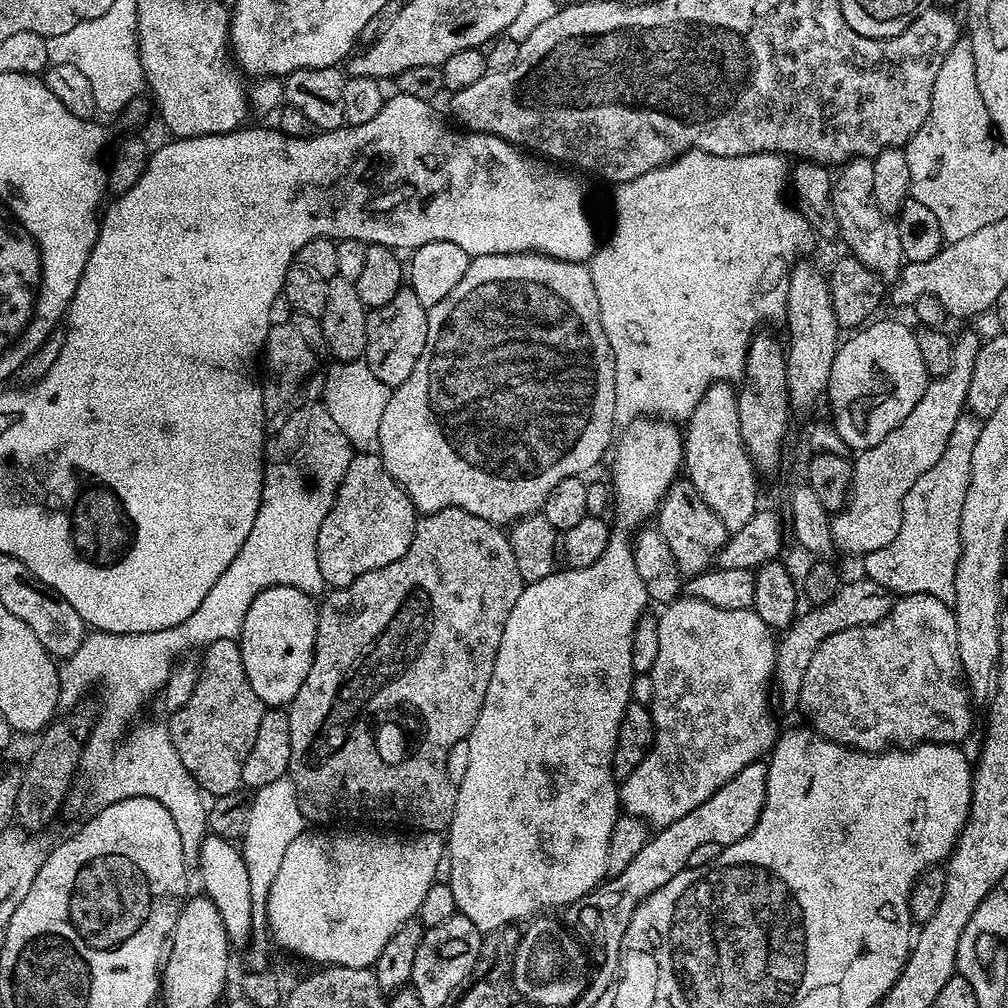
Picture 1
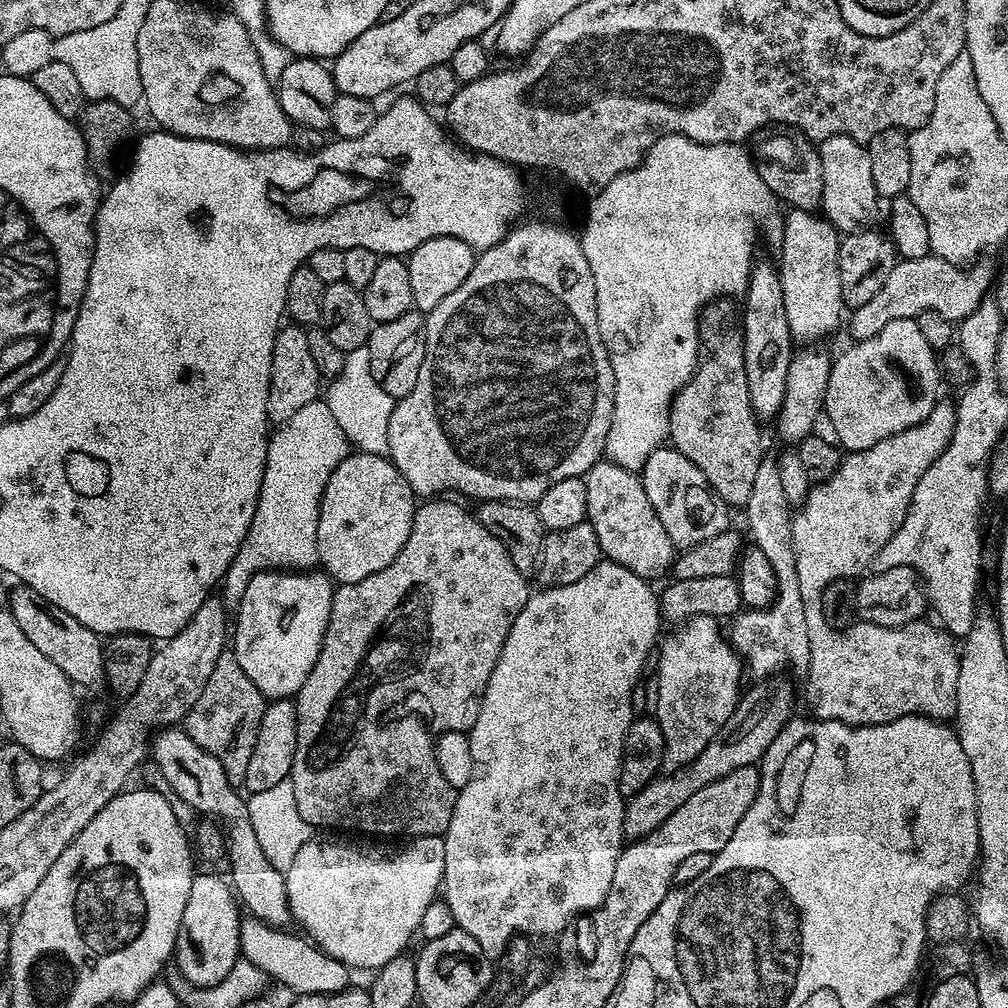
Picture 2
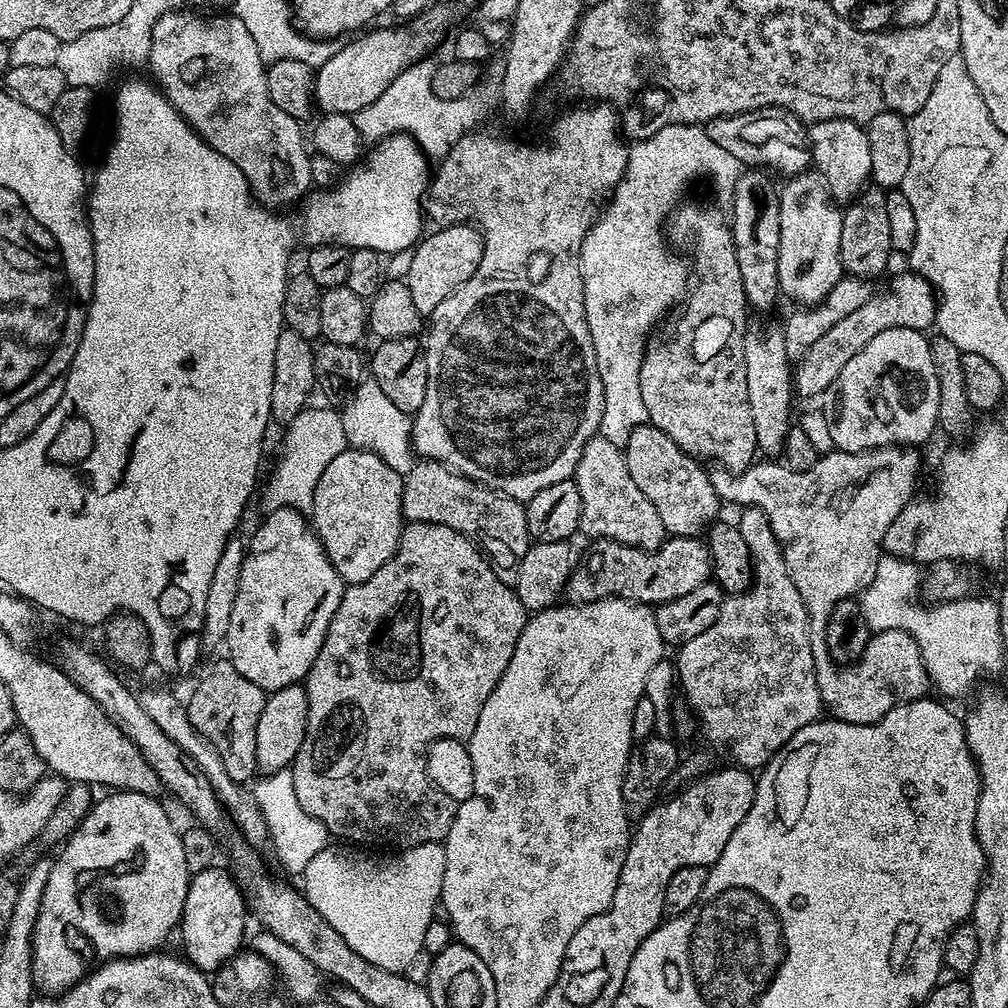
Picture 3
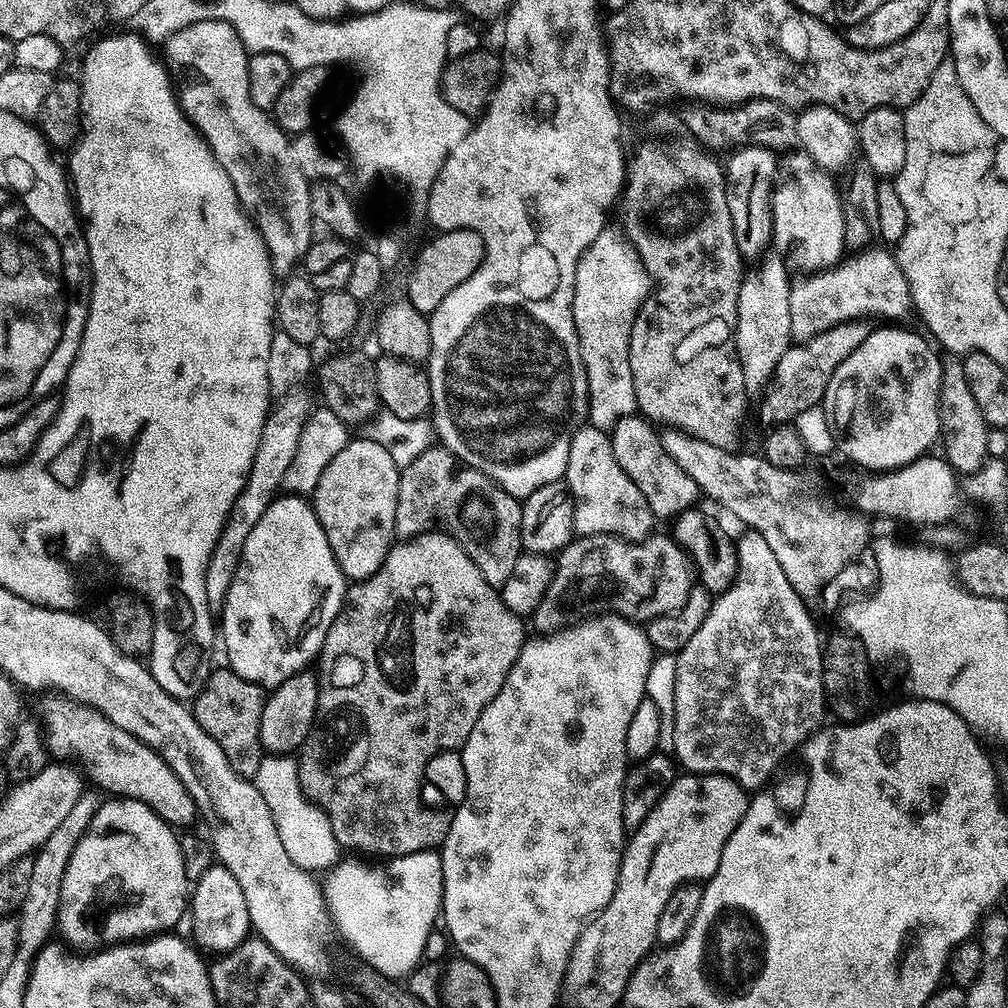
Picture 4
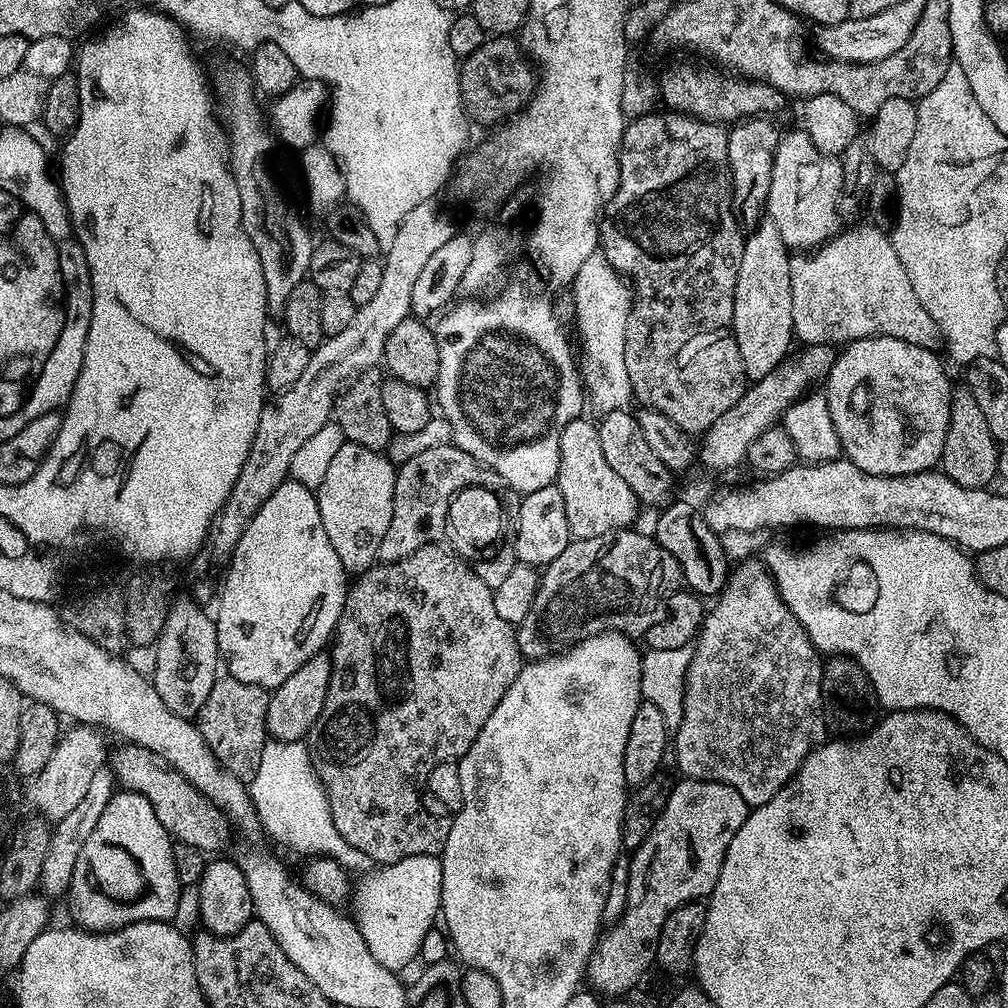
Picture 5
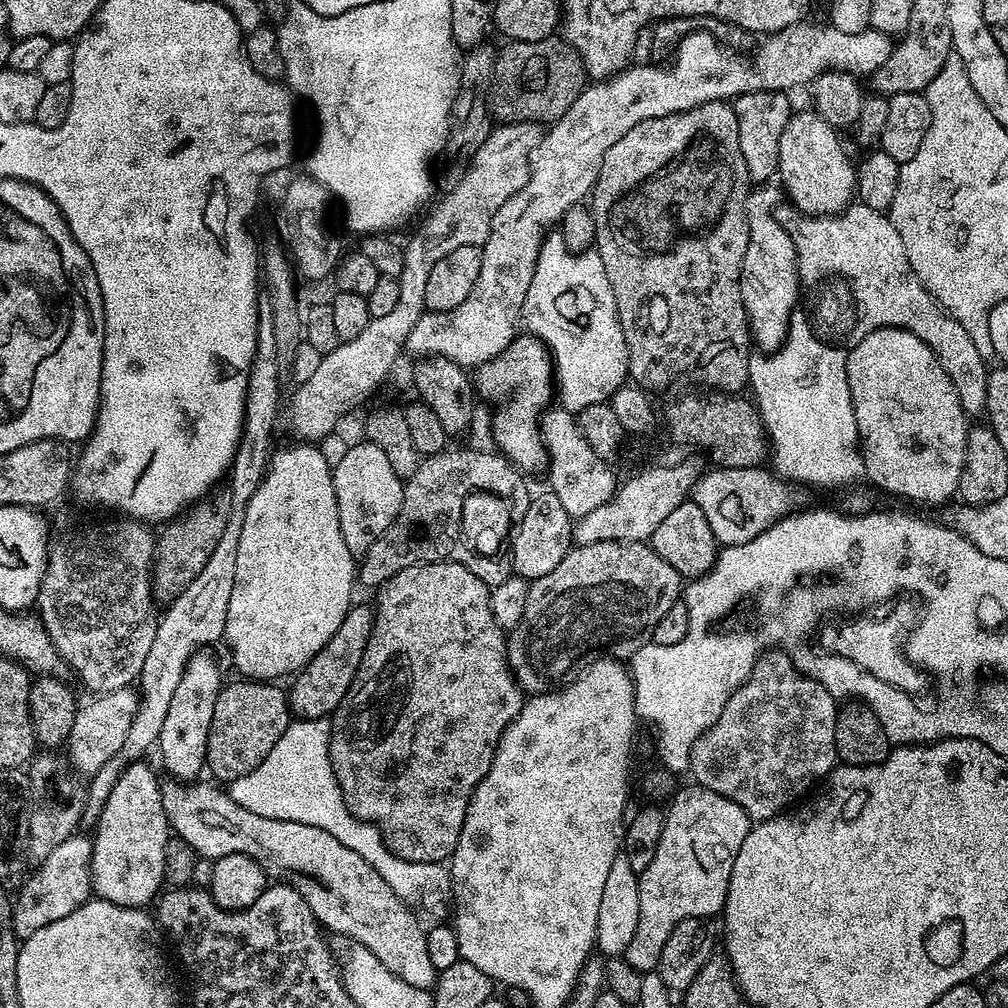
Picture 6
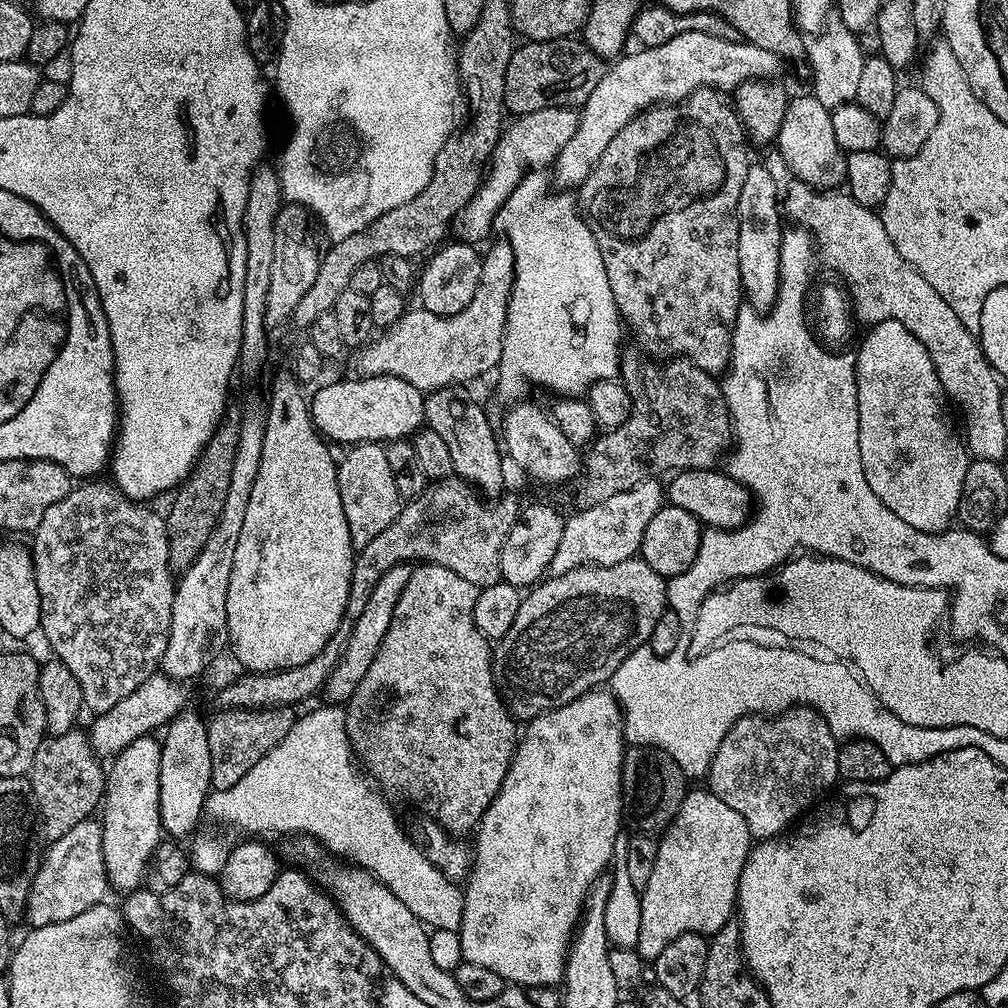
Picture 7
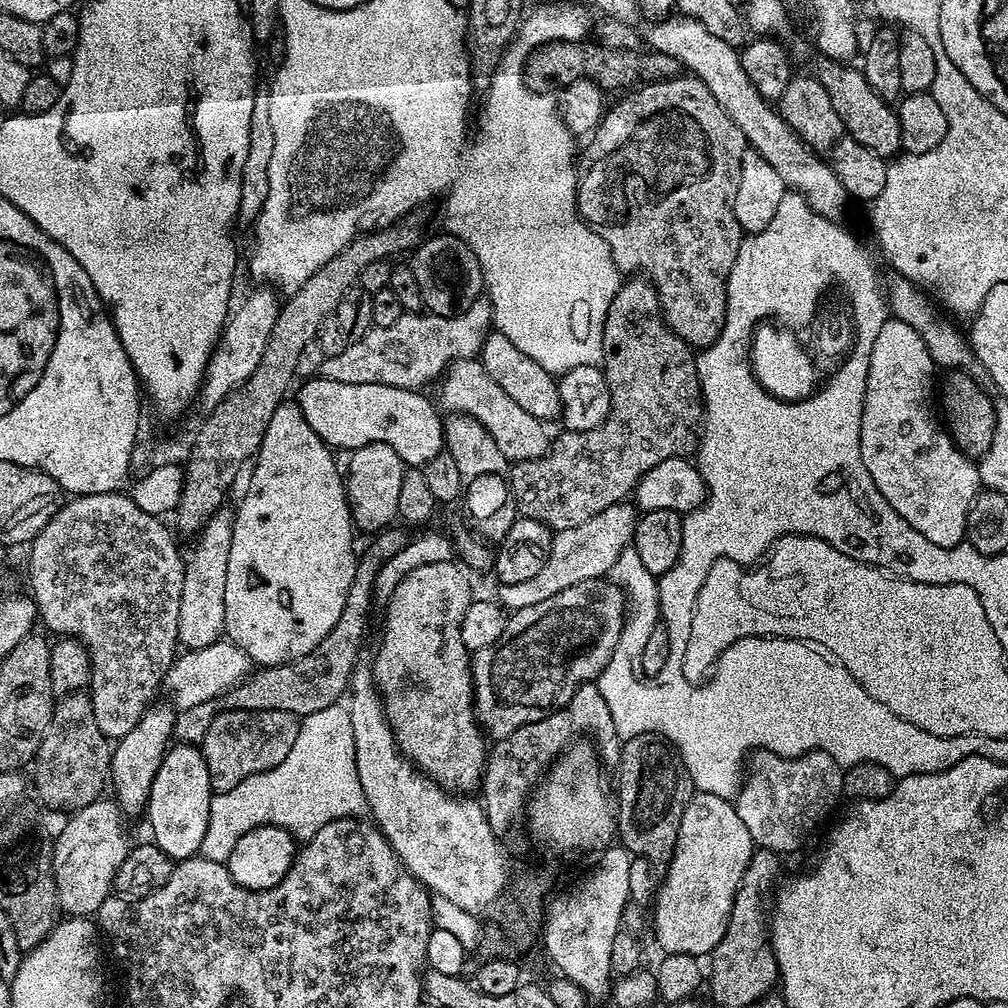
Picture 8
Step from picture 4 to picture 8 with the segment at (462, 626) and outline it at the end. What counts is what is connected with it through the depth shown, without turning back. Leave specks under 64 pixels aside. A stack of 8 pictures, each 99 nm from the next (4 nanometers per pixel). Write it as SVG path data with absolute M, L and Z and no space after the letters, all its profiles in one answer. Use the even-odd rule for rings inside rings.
M447 560L418 566L418 570L406 574L406 578L398 582L398 590L394 590L386 602L388 613L384 616L384 637L380 640L376 661L370 664L400 753L428 779L453 794L472 794L479 789L490 751L486 733L476 719L470 653L462 642L462 617L474 599L463 571L465 569L459 563Z

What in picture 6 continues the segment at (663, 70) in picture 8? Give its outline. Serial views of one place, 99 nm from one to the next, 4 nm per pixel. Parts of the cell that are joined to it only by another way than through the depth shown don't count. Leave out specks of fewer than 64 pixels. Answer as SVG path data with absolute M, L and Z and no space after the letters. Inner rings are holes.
M555 35L534 42L514 40L505 45L504 49L500 48L495 53L492 77L487 88L488 110L491 115L505 124L523 120L559 120L586 87L582 58L567 40Z

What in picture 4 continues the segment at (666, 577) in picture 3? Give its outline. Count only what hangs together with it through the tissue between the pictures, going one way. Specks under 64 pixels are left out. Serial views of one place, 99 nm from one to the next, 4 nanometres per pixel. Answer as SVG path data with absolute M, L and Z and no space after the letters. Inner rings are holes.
M649 535L639 542L622 540L618 536L581 536L561 548L554 560L552 581L546 586L546 594L542 594L542 600L530 617L531 631L533 628L534 633L540 636L550 636L553 632L562 632L605 614L620 616L631 622L647 622L679 610L694 587L690 562L667 535L656 535Z

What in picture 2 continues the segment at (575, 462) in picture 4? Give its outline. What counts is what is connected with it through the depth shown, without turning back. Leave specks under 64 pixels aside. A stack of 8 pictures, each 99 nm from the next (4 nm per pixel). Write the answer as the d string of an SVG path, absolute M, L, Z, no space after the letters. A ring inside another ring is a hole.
M601 458L597 460L591 470L583 477L586 486L586 510L588 511L587 523L594 526L594 534L600 536L600 551L607 559L615 564L626 566L638 578L649 582L656 582L659 576L664 576L673 571L674 561L678 549L670 542L670 534L662 527L654 506L650 506L650 498L646 498L643 479L630 470L622 470L613 460Z

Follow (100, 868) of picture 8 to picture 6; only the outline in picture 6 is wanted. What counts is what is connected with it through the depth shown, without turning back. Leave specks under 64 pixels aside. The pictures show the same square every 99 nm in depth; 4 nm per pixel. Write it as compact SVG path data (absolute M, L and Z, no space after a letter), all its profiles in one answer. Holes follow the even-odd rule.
M83 834L66 838L62 846L50 850L47 858L35 867L32 877L30 872L19 885L20 893L15 893L12 905L12 923L20 938L34 934L34 930L42 930L42 926L50 926L50 922L58 922L58 918L74 914L74 910L78 910L93 895L92 840Z

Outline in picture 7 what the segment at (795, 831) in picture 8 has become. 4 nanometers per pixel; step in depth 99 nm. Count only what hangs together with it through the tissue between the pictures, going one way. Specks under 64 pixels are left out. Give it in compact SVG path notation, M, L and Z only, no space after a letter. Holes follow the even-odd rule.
M793 706L771 718L764 714L744 716L735 720L726 738L716 744L716 753L708 767L706 788L722 798L726 806L731 806L733 810L738 810L738 814L742 814L753 838L757 841L771 840L773 836L789 831L801 819L799 816L832 783L837 783L840 775L839 753L837 738L824 720L824 715L811 706Z

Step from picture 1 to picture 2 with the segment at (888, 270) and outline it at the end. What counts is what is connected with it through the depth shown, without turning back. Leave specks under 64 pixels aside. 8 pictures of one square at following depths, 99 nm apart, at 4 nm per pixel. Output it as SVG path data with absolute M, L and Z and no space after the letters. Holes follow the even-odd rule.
M834 134L819 141L822 158L822 198L820 208L824 219L830 221L841 234L868 230L882 216L882 198L874 186L874 174L870 167L870 154L861 141L846 134Z

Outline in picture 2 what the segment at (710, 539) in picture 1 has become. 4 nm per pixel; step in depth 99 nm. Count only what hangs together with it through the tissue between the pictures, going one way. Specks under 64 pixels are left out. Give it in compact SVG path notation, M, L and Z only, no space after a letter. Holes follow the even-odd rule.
M661 446L654 449L650 458L646 458L642 473L646 498L650 498L650 506L658 514L666 534L670 534L670 542L678 550L698 546L698 542L706 542L706 538L714 538L714 534L729 531L729 505L725 504L715 490L706 482L706 474L686 458L674 446Z

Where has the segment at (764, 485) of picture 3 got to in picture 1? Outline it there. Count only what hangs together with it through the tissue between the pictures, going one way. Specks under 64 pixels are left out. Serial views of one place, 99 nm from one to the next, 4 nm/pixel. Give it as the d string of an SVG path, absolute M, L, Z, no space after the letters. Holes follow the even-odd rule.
M964 332L959 337L955 337L952 349L954 350L954 362L950 366L950 370L946 370L944 376L937 376L929 379L926 390L922 394L922 398L918 398L918 406L914 406L914 410L910 410L910 414L906 414L906 418L902 418L902 422L898 426L894 426L894 430L890 430L890 434L886 434L886 438L882 438L882 442L878 442L878 446L870 446L863 449L859 453L860 457L855 457L852 466L852 490L848 498L848 503L831 517L832 522L832 543L837 549L840 548L864 548L869 546L879 546L894 542L894 538L898 534L898 530L902 526L902 510L904 509L904 499L906 494L910 494L910 486L914 486L914 482L918 482L918 478L922 478L922 474L926 474L926 470L930 470L930 466L934 466L934 462L938 462L938 458L942 458L942 450L946 450L946 442L950 438L950 434L954 430L954 426L959 422L960 417L965 415L966 405L968 403L968 391L970 390L970 382L974 374L974 362L978 358L978 350L982 343L982 336L976 332Z

